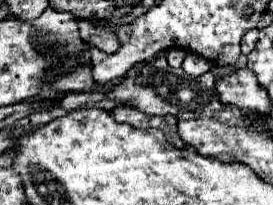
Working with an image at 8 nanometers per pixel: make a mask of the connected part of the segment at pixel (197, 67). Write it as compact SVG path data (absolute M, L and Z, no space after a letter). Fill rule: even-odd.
M188 52L184 62L182 62L182 68L186 74L192 74L192 76L200 76L204 72L210 70L210 62L208 58L200 56L200 54L194 54L194 52Z

